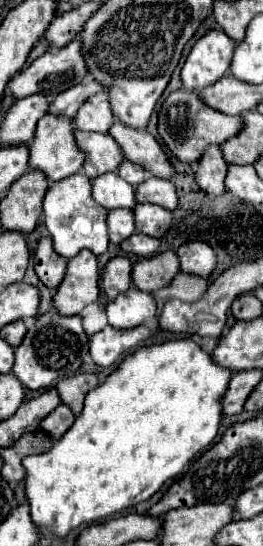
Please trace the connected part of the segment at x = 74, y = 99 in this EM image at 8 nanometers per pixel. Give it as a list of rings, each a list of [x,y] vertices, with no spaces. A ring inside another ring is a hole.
[[[90,81],[88,85],[76,85],[72,89],[66,89],[64,93],[60,93],[48,109],[48,115],[60,115],[60,117],[74,117],[78,107],[94,93],[100,93],[102,85],[98,85],[96,81]]]

